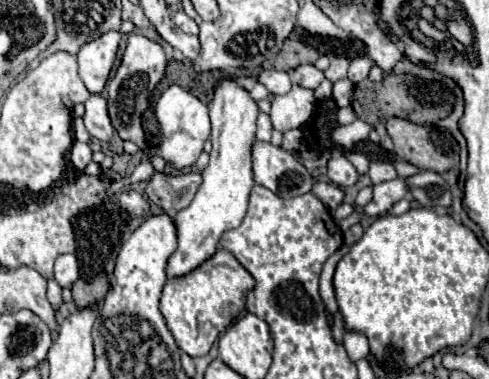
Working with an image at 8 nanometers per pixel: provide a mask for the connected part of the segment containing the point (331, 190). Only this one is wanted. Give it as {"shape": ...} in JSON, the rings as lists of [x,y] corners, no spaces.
{"shape":[[[314,183],[312,187],[312,193],[330,209],[334,211],[340,203],[342,203],[342,191],[336,187],[336,185],[330,185],[330,183]]]}

